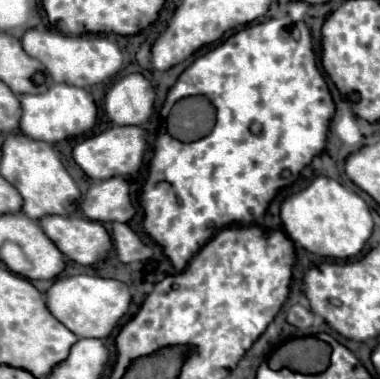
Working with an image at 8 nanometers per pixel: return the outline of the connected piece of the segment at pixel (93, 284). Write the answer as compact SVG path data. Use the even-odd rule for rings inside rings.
M96 275L60 277L46 291L48 311L76 337L108 337L120 317L128 311L130 299L132 297L126 283L120 283L116 279L102 279Z

